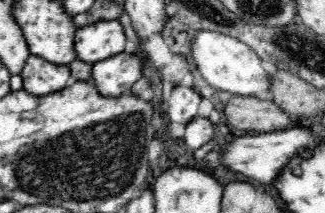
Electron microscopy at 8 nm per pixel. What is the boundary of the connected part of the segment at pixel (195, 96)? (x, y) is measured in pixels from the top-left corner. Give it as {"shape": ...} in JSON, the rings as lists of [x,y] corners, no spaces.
{"shape":[[[175,85],[167,102],[166,114],[172,122],[187,124],[197,117],[202,96],[196,88]]]}

